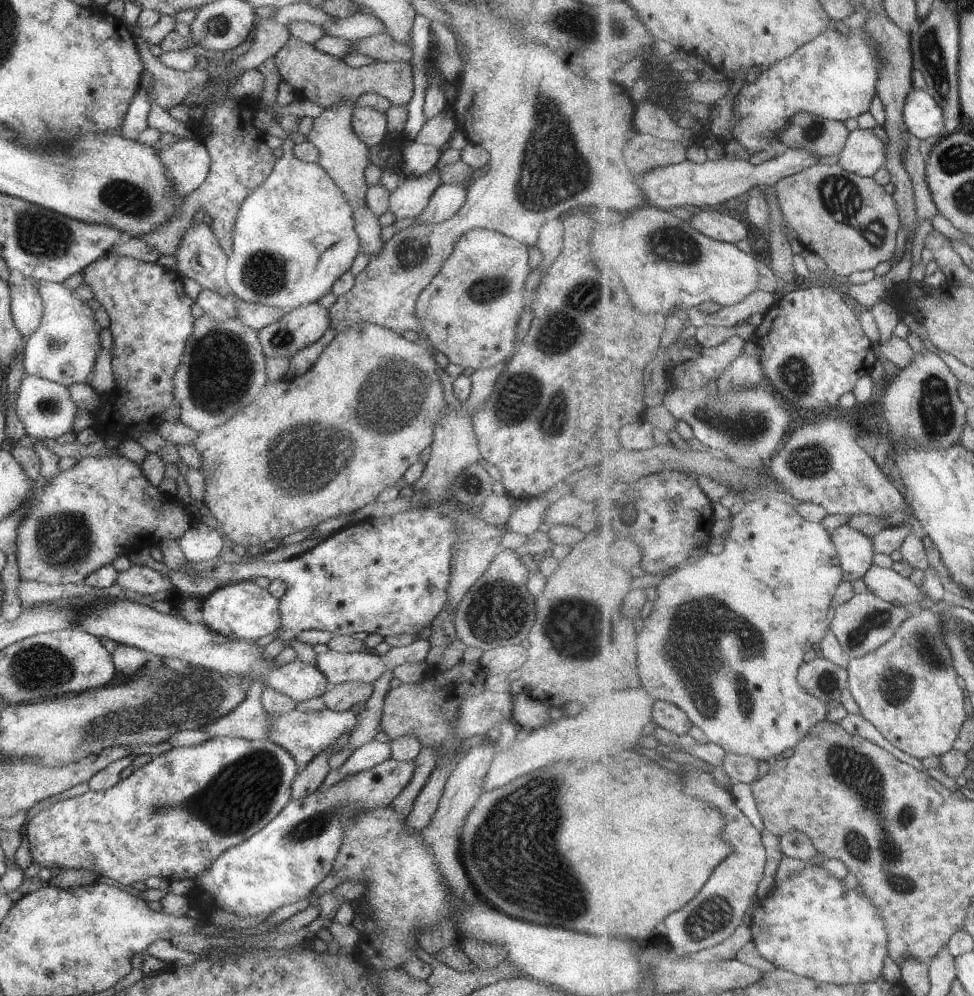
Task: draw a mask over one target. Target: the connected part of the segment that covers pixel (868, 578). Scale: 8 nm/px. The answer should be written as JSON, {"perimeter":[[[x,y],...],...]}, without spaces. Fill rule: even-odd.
{"perimeter":[[[873,566],[863,580],[866,592],[889,603],[899,602],[900,605],[913,606],[925,598],[922,586],[916,586],[909,578],[901,576],[892,568]]]}

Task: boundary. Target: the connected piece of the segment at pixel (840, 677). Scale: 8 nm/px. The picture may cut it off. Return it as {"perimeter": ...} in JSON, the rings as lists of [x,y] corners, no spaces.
{"perimeter":[[[815,658],[802,665],[799,684],[819,700],[830,703],[839,701],[843,692],[850,688],[850,673],[827,658]]]}

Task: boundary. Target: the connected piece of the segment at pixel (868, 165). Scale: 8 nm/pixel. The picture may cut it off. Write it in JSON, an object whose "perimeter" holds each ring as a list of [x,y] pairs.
{"perimeter":[[[856,129],[849,132],[837,163],[852,174],[874,177],[887,163],[886,146],[873,130]]]}

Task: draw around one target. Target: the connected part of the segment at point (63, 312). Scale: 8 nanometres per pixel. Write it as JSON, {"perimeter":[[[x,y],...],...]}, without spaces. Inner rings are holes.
{"perimeter":[[[37,281],[37,292],[42,299],[43,314],[39,327],[24,342],[24,373],[39,376],[65,388],[73,384],[88,384],[102,347],[99,339],[102,328],[94,319],[94,311],[87,302],[73,296],[73,291],[65,288],[62,283]]]}

